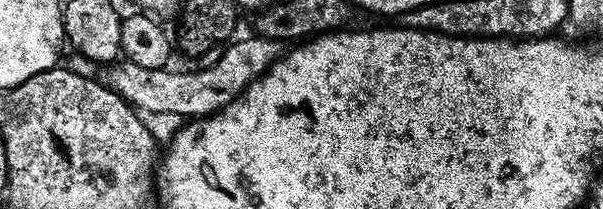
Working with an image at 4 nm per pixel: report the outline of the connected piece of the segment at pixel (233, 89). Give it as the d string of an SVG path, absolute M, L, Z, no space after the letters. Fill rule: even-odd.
M235 38L226 47L224 57L216 61L216 65L193 69L194 71L144 69L129 61L118 61L109 68L108 83L127 103L142 113L151 111L154 115L190 115L186 117L213 115L215 111L221 111L233 99L237 99L253 79L265 75L275 59L279 58L279 44L275 40L253 38Z

